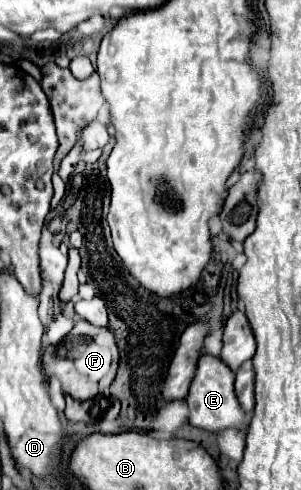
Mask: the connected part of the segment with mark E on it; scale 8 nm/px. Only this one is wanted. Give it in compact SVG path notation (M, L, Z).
M202 354L198 360L198 368L196 368L196 376L192 380L190 392L188 392L188 408L190 408L190 418L188 422L196 428L204 428L208 432L222 432L228 428L234 430L244 430L246 422L248 422L248 414L242 410L236 392L234 392L234 372L216 356L210 354Z

